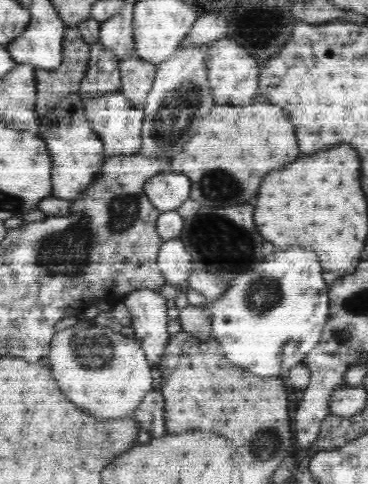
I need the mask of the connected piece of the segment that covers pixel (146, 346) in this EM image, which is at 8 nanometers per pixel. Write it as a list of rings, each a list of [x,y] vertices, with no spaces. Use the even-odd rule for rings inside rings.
[[[140,289],[127,293],[121,300],[131,314],[131,325],[150,365],[160,364],[170,334],[166,328],[166,310],[170,306],[158,291]]]

